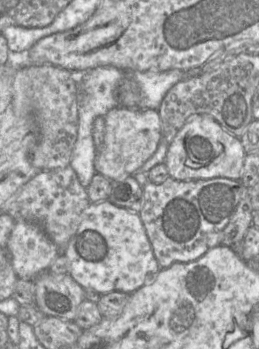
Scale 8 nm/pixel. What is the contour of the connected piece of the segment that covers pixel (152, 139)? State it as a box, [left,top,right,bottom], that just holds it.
[95,106,162,181]

